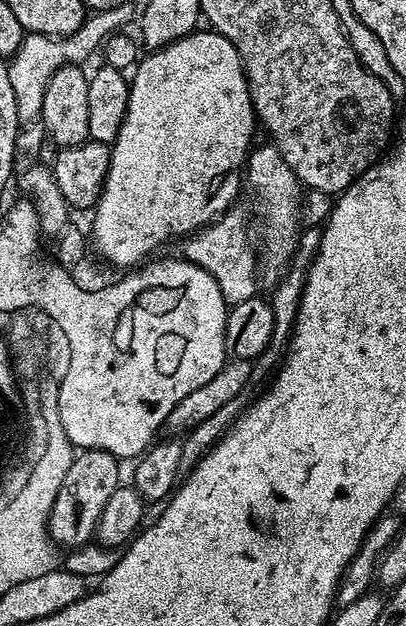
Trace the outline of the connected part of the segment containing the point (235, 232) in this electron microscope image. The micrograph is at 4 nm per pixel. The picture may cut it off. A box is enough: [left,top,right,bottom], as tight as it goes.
[180,208,259,308]

